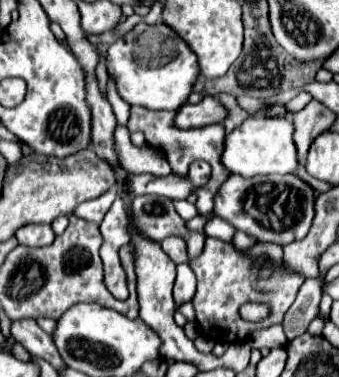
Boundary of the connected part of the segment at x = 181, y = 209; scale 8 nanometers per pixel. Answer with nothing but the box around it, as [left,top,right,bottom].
[173,200,197,220]

